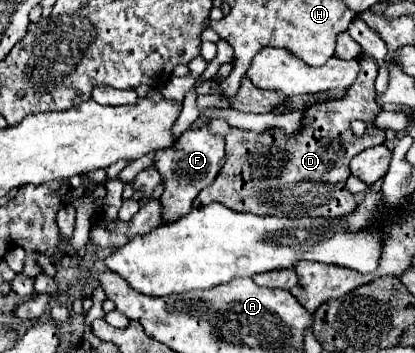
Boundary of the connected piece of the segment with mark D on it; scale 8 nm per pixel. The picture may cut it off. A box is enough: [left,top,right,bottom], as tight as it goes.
[198,54,382,218]

